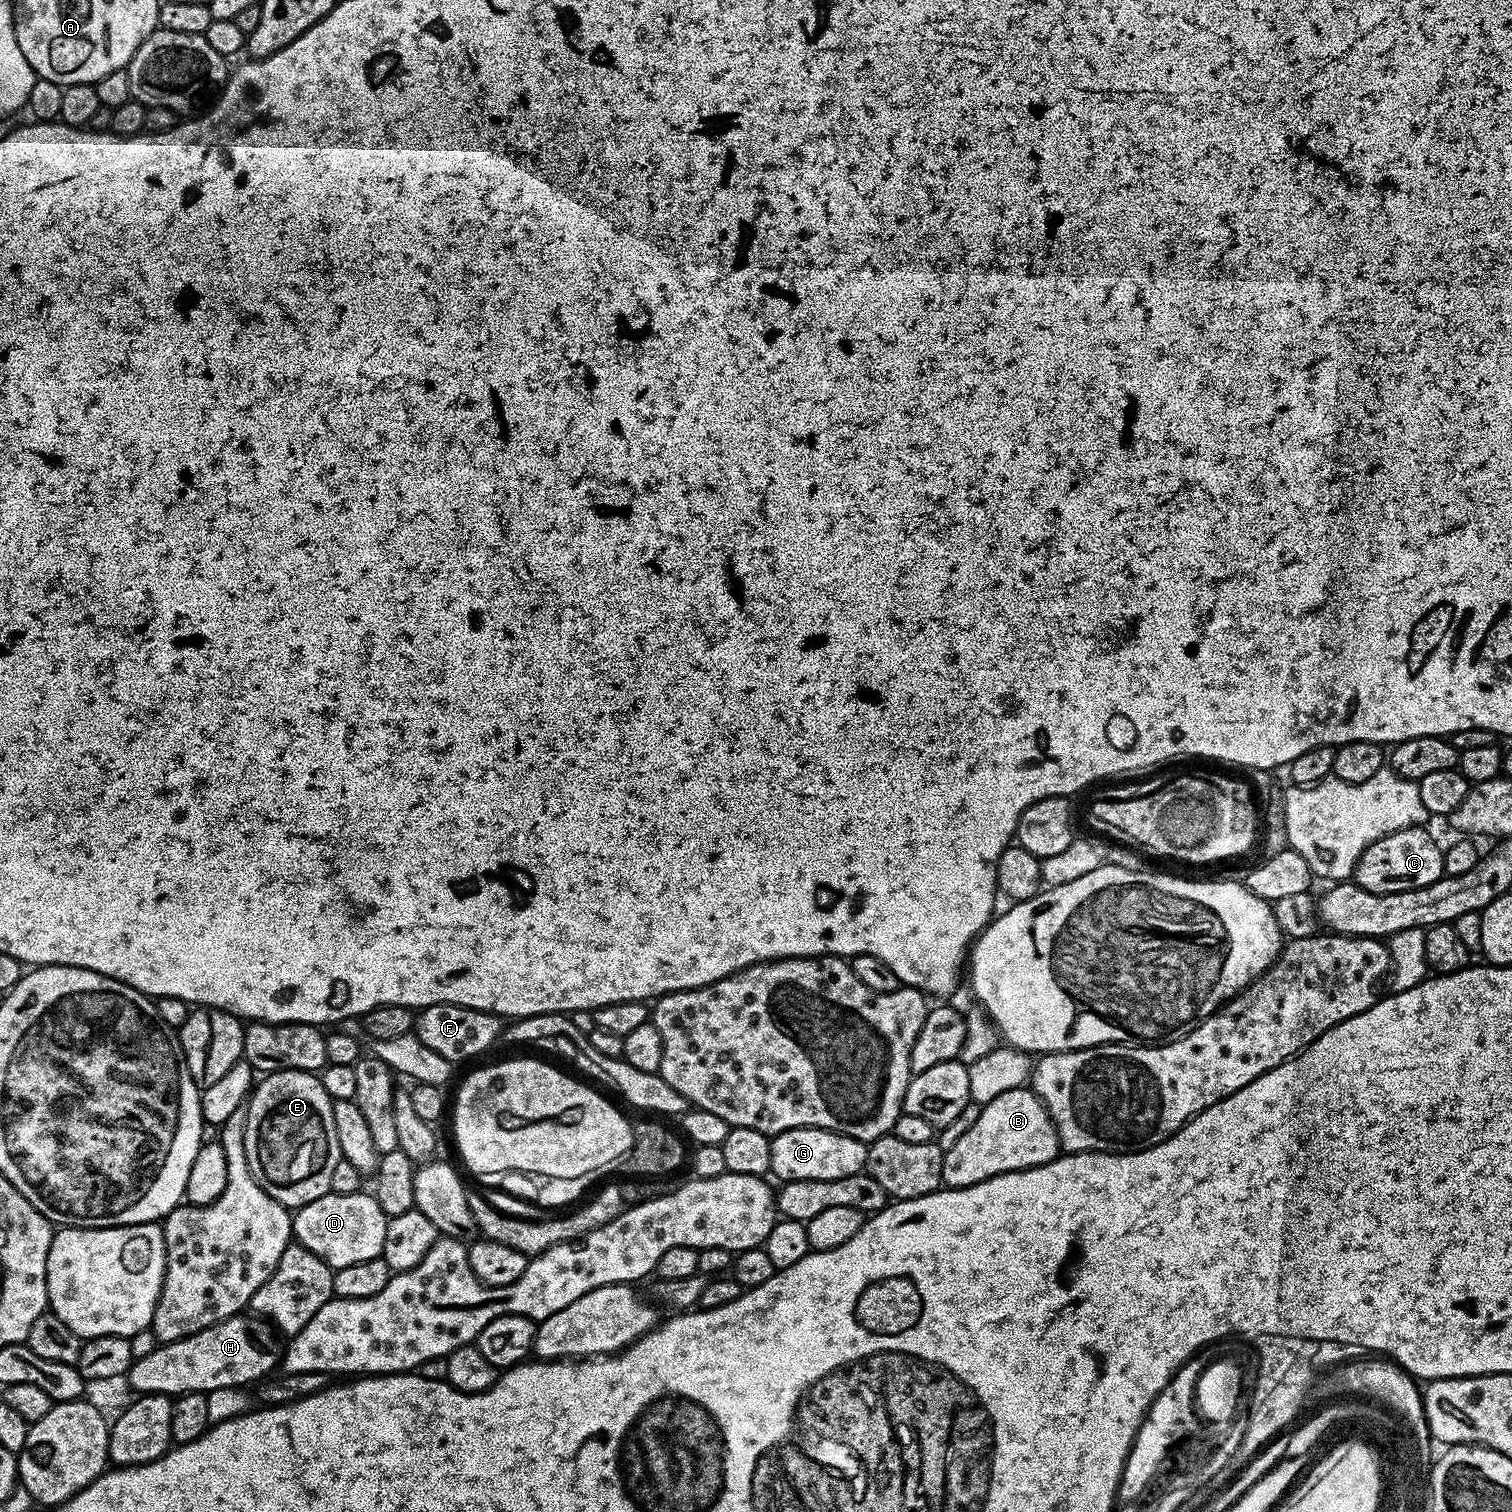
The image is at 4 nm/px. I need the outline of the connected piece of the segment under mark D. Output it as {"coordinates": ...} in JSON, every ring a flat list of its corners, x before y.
{"coordinates":[[361,1190,354,1194,330,1191,322,1198,314,1198,306,1206,295,1209,292,1216,292,1235,310,1254,322,1258,333,1270,354,1266,354,1262,379,1260,384,1254,386,1226,390,1217,378,1206,375,1195]]}

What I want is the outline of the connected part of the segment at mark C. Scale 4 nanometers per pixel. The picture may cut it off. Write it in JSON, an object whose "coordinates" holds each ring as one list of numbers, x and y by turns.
{"coordinates":[[1413,826,1410,828,1400,828,1394,834,1386,834,1382,838,1378,838,1378,842,1374,842,1370,846,1366,846,1366,850,1362,850,1362,854,1356,863,1354,873,1354,883,1362,890,1370,890,1370,894,1398,894,1402,890,1418,890,1422,886,1430,886,1430,882,1438,882,1440,877,1444,875,1444,848,1441,845,1436,845,1436,840,1427,832,1427,827]]}

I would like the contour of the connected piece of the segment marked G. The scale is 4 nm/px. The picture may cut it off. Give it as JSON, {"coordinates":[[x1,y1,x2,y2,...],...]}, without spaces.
{"coordinates":[[795,1128,786,1130,771,1137,772,1141,772,1171,777,1181,790,1180,829,1180,830,1178,846,1178,850,1174,865,1171,864,1163,868,1157,868,1144,863,1140,855,1140,843,1136,841,1132,827,1132,824,1128]]}

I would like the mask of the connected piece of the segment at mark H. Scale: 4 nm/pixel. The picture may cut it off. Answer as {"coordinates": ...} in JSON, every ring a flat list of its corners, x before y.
{"coordinates":[[255,1314,230,1316,209,1328,198,1330,193,1336,169,1344,157,1343,146,1358,132,1361,126,1381,133,1388,133,1393,149,1392,173,1398,185,1396,188,1392,213,1394,223,1388,240,1388,251,1380,260,1382,275,1373,272,1371,282,1360,282,1344,276,1341,275,1335,273,1325]]}

